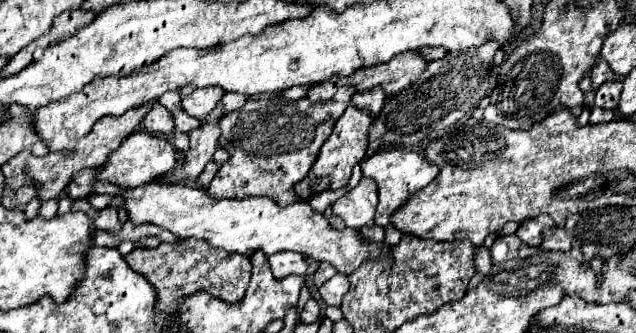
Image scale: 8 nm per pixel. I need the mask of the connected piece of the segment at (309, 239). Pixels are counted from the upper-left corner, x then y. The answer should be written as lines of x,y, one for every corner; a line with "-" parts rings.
153,180
135,190
125,190
123,194
113,196
109,208
125,210
127,222
131,224
155,224
173,232
177,238
203,238
215,248
223,248
227,252
251,256
255,250
263,250
271,256
281,250
293,250
303,256
311,256
317,262
329,262
345,276
355,272
361,264
389,258
391,252
391,248
383,242
365,240
355,228
333,228
325,214
313,210
309,202
279,206
263,196
247,196
245,200
215,200
209,198
203,188

